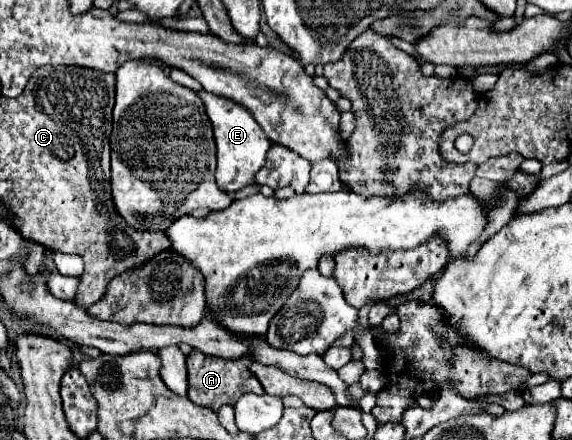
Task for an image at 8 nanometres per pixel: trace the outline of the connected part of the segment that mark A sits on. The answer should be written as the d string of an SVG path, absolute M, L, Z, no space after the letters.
M193 351L187 357L187 373L189 373L189 377L187 377L189 379L187 397L199 407L209 407L213 411L219 411L219 407L233 405L245 393L257 393L257 395L265 393L261 383L249 373L249 365L251 365L249 357L227 361L227 359L221 359L221 357L203 355L201 351Z

